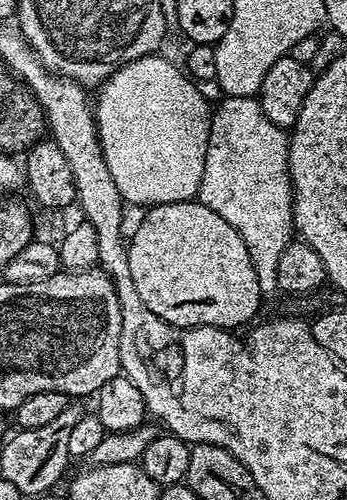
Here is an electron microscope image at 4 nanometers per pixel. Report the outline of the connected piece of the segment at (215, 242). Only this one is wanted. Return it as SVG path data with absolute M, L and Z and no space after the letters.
M199 200L190 202L171 202L161 206L153 206L147 211L148 214L136 226L136 231L131 231L130 241L127 243L128 259L130 260L130 276L134 276L134 288L138 288L138 296L154 316L166 320L171 326L222 326L225 328L240 328L243 322L251 323L256 313L260 310L262 295L258 286L258 276L255 275L254 265L250 262L250 255L246 250L246 244L242 242L241 236L226 222L217 212L212 212Z

